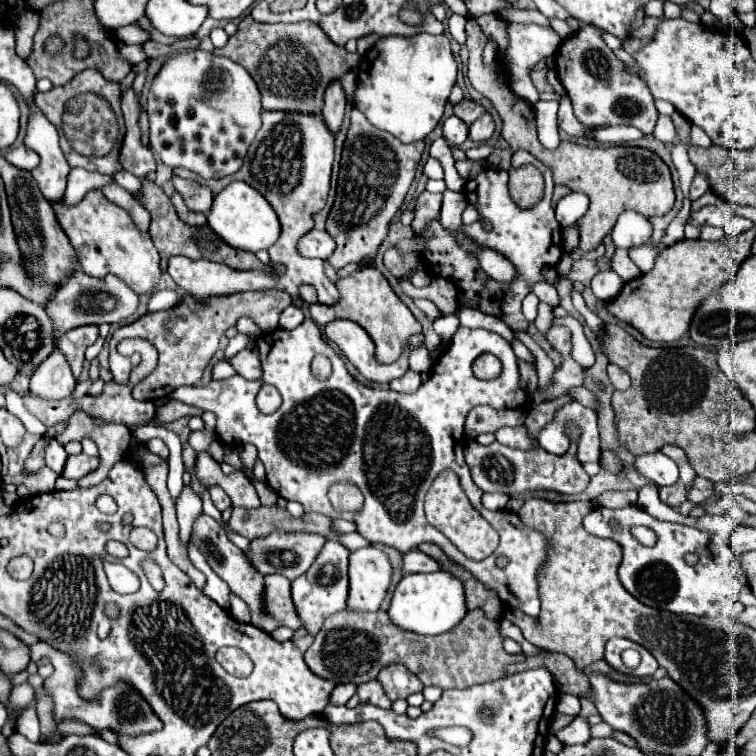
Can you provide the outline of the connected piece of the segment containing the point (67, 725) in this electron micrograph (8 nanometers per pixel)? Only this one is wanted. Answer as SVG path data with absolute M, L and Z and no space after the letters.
M64 721L58 725L58 731L62 735L94 735L94 729L80 721Z

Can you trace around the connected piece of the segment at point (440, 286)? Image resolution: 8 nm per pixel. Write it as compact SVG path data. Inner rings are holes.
M398 277L398 283L402 291L411 298L424 298L432 301L438 309L446 315L453 314L457 307L457 288L455 285L445 279L433 277L429 286L416 288L410 283L410 277Z

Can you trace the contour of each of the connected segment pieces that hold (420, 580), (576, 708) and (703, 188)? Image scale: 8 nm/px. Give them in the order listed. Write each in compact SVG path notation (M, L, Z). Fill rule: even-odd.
M444 571L404 575L396 585L392 603L388 607L388 617L398 629L420 633L420 635L444 633L450 627L454 627L464 615L466 615L464 587L456 577Z
M560 693L556 703L556 711L558 713L576 717L581 710L580 699L568 693Z
M696 171L696 177L694 177L692 189L690 189L690 199L696 199L696 197L704 195L708 189L710 189L710 185L708 185L708 175Z

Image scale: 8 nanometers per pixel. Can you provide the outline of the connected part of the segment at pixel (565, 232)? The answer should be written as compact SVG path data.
M574 225L562 229L562 243L564 243L566 251L572 251L578 245L578 231Z

